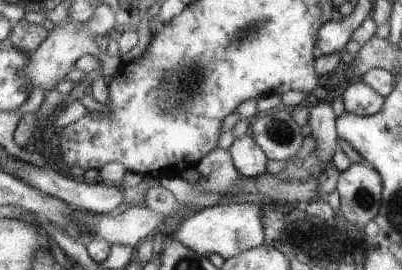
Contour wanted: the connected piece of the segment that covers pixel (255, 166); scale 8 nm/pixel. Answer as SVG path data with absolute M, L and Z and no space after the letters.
M248 130L233 141L229 148L236 168L248 177L264 176L268 173L269 158L267 152L252 138Z

